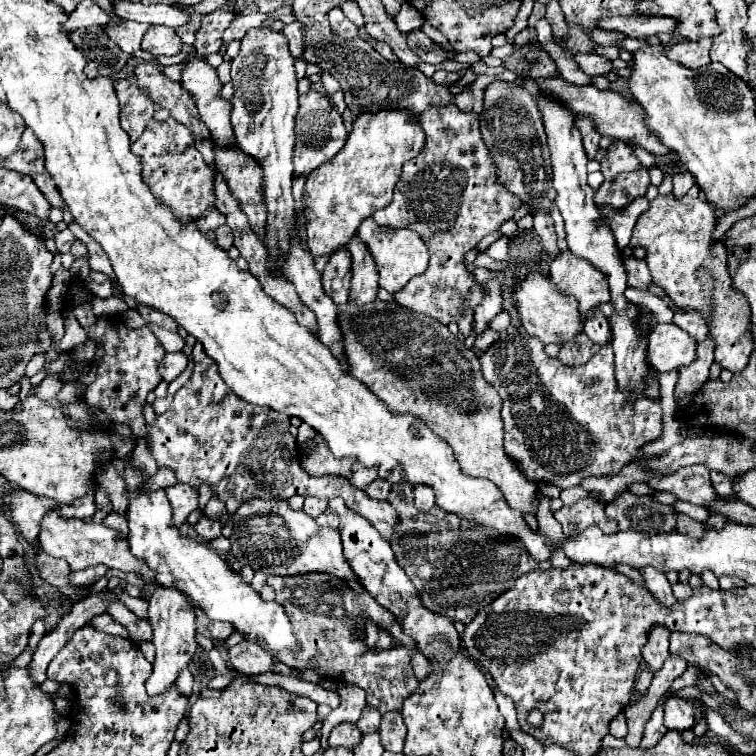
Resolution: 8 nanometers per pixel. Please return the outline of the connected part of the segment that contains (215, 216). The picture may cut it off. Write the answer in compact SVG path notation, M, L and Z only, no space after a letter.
M213 207L213 209L207 209L205 213L201 213L201 217L197 219L197 223L199 223L199 229L201 229L203 233L215 231L219 225L225 223L225 215L219 213L219 211Z

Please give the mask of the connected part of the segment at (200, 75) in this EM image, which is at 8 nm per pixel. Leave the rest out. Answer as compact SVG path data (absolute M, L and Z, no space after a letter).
M189 57L185 67L183 67L183 73L181 73L181 79L179 83L183 85L183 89L193 97L195 105L197 105L197 111L199 111L199 117L201 121L209 127L211 131L211 139L217 147L233 147L235 145L235 137L233 137L233 129L231 129L231 121L229 121L229 113L231 113L231 103L225 101L219 93L223 89L223 83L219 81L217 77L217 71L203 59L197 59L197 57Z

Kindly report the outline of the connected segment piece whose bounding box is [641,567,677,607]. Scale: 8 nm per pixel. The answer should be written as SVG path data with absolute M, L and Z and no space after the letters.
M647 567L647 569L641 569L641 575L645 579L645 585L647 589L651 591L651 595L665 607L671 607L677 603L677 599L673 597L673 591L671 591L671 583L667 581L665 573L653 569L653 567Z

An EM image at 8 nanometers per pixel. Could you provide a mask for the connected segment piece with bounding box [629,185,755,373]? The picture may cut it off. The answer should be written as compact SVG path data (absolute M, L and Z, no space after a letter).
M693 185L683 199L659 195L651 201L651 207L641 215L641 219L637 219L629 245L647 249L645 261L651 269L653 281L667 291L679 309L695 309L707 317L715 341L715 361L723 369L739 373L745 369L749 355L755 351L753 335L749 333L751 313L745 297L741 297L741 293L737 293L731 285L725 245L717 243L713 249L709 247L715 227L713 215L711 205L705 201L697 185Z

